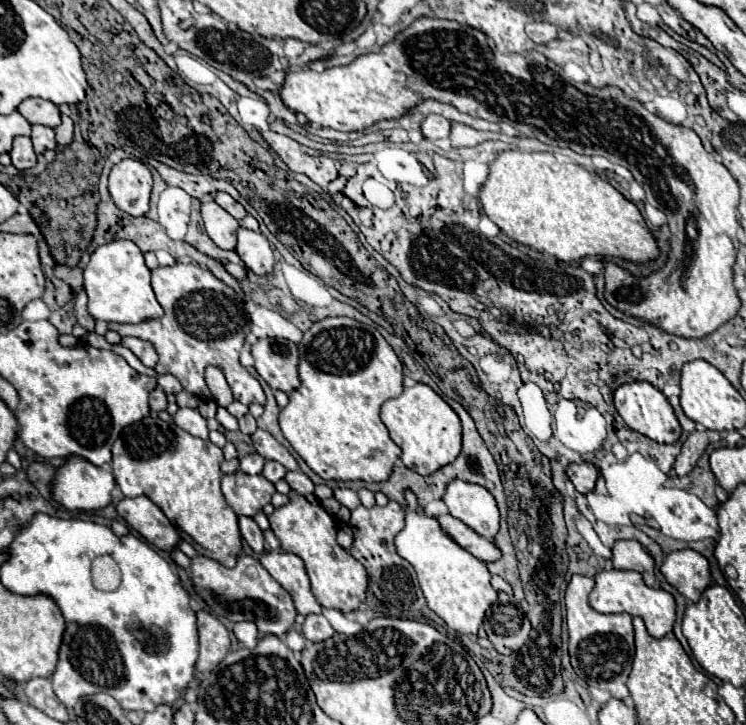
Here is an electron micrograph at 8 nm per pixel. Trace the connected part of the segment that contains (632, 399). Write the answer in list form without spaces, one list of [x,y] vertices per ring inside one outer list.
[[[633,381],[633,383],[621,385],[613,393],[613,405],[629,429],[649,437],[655,443],[675,443],[681,437],[681,425],[673,413],[673,407],[669,405],[667,397],[647,381]]]

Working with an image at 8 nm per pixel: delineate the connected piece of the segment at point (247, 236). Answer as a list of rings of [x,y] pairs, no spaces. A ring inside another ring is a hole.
[[[239,229],[237,231],[237,255],[241,261],[247,265],[249,271],[255,275],[269,275],[273,271],[275,259],[273,259],[273,249],[269,241],[255,231],[249,229]]]

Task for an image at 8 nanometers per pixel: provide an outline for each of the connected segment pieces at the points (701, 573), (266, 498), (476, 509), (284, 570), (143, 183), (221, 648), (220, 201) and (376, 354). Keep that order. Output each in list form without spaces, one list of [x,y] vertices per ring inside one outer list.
[[[693,549],[671,551],[661,565],[661,573],[687,601],[699,601],[701,593],[711,585],[709,563]]]
[[[241,471],[233,475],[223,475],[221,489],[227,505],[237,515],[245,517],[253,517],[257,511],[261,511],[263,505],[271,503],[271,497],[275,493],[275,485],[271,481],[265,481],[263,475],[251,477]]]
[[[453,479],[443,495],[449,513],[471,527],[485,539],[493,539],[499,531],[499,509],[493,495],[473,483]]]
[[[265,551],[265,557],[261,557],[259,561],[269,571],[269,575],[291,595],[299,615],[307,617],[311,613],[321,613],[321,605],[311,593],[309,577],[299,557],[293,557],[293,553]]]
[[[123,159],[113,165],[109,173],[109,193],[113,203],[131,217],[141,217],[149,211],[151,185],[151,171],[137,159]]]
[[[197,611],[197,631],[199,631],[199,659],[195,663],[197,671],[213,671],[231,647],[229,631],[225,625],[207,611]]]
[[[215,193],[215,195],[213,195],[213,201],[215,201],[219,207],[223,207],[227,213],[231,213],[237,221],[241,221],[241,219],[245,217],[245,209],[243,209],[231,195],[227,195],[227,193]]]
[[[349,317],[315,321],[299,343],[299,379],[299,389],[289,393],[289,405],[279,413],[283,437],[297,455],[325,481],[387,481],[401,449],[379,419],[379,407],[383,401],[401,395],[403,365],[383,335],[373,325],[361,325]]]

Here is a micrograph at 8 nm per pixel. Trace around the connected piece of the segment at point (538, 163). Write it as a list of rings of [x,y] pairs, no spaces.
[[[503,151],[489,163],[489,175],[479,189],[483,213],[499,225],[513,241],[549,253],[561,261],[579,261],[583,257],[621,257],[633,263],[645,263],[659,255],[657,243],[651,237],[639,209],[615,191],[597,173],[589,173],[571,161],[557,161],[551,153],[541,151]]]

